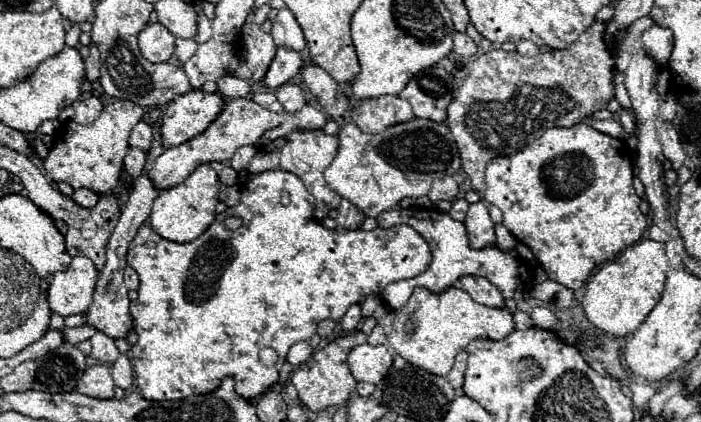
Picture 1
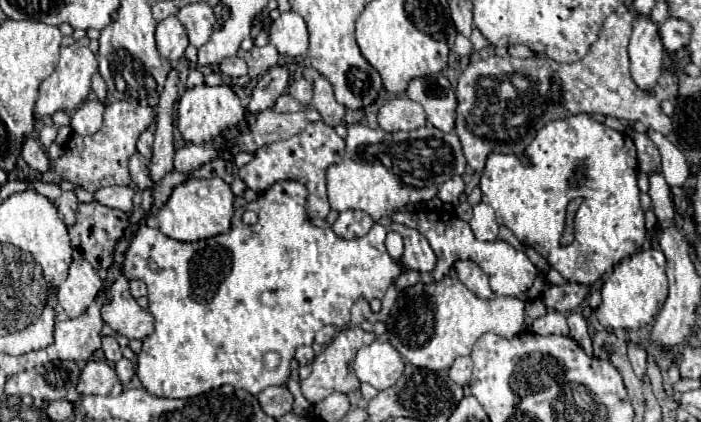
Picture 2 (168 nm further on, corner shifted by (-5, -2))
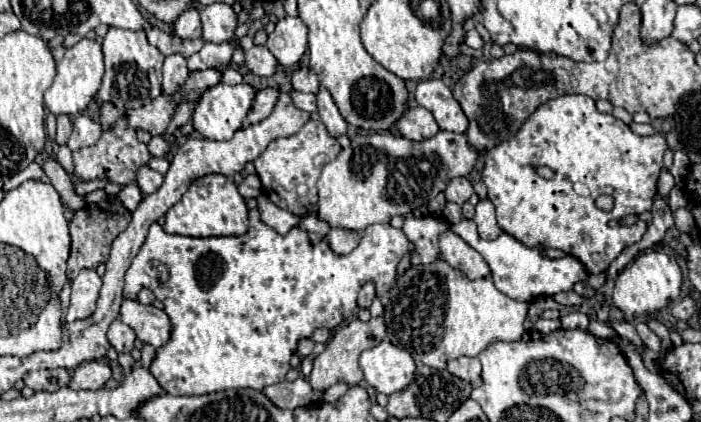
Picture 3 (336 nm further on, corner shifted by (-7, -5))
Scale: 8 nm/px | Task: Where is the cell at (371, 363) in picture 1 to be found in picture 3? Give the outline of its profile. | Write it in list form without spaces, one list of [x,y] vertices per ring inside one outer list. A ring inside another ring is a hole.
[[[381,341],[373,349],[363,351],[361,359],[359,359],[359,367],[363,369],[365,381],[375,391],[385,393],[385,395],[391,395],[391,393],[397,393],[397,391],[405,389],[415,379],[415,361],[413,361],[413,357],[405,349],[395,347],[391,341]]]

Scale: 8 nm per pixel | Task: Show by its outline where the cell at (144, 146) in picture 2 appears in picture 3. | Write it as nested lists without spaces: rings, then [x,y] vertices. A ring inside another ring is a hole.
[[[161,135],[159,137],[153,137],[147,147],[149,147],[149,151],[151,151],[153,157],[165,157],[169,153],[169,143]]]

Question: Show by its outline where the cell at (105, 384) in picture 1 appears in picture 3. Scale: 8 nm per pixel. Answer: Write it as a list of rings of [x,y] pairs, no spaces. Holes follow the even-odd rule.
[[[87,361],[83,365],[79,365],[73,371],[73,377],[69,381],[71,389],[91,389],[97,391],[101,389],[107,381],[111,379],[111,369],[109,365],[101,363],[101,361]]]

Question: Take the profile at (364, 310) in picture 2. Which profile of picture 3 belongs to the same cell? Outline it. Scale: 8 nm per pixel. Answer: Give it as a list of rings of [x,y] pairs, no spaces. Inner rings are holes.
[[[365,283],[365,285],[361,287],[361,291],[359,291],[357,305],[359,305],[359,307],[369,307],[373,299],[375,299],[375,285],[371,285],[371,283]]]

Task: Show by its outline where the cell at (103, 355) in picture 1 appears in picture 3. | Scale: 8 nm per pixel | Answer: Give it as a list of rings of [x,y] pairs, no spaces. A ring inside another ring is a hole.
[[[115,319],[111,323],[107,339],[117,349],[117,353],[131,353],[133,343],[135,343],[137,337],[135,337],[135,331],[129,325],[125,325],[121,319]]]

